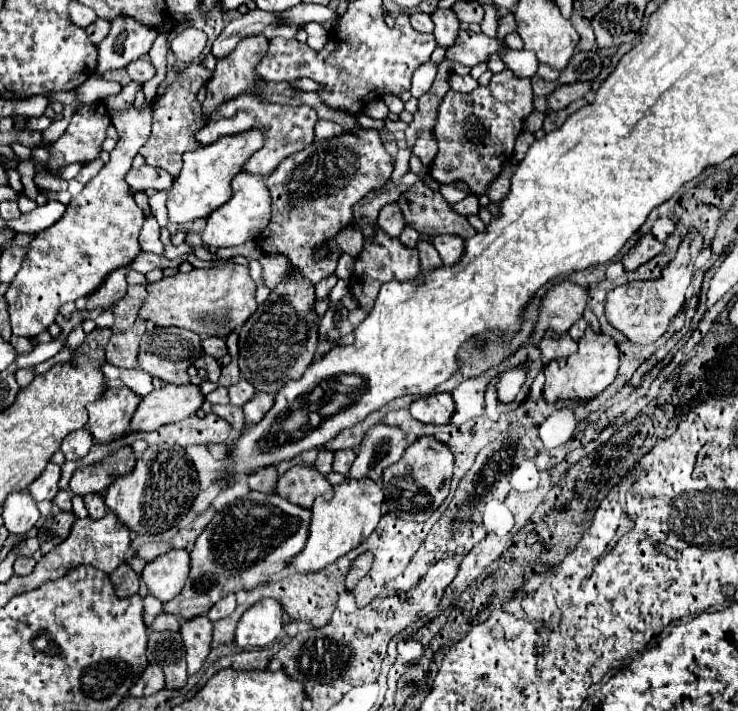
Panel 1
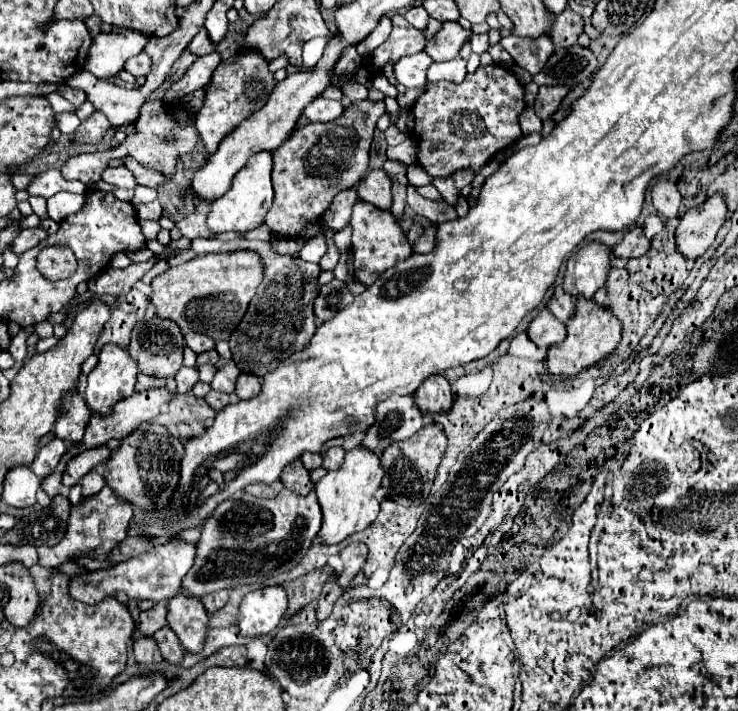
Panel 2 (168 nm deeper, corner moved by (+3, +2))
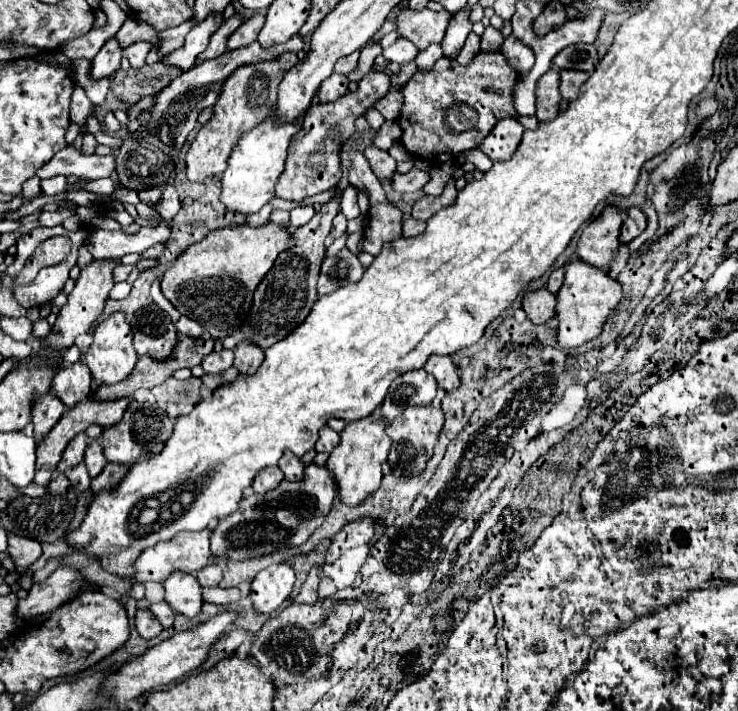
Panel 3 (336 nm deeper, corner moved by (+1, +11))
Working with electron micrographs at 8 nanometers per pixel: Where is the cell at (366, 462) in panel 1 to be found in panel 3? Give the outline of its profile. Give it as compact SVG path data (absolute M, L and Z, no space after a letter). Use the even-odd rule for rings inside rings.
M424 368L422 370L410 370L408 374L402 374L398 376L380 410L382 410L382 416L388 418L388 420L394 420L396 416L400 416L404 412L404 408L410 404L430 404L436 396L436 390L438 390L438 384L436 384L436 378L432 374L428 374Z

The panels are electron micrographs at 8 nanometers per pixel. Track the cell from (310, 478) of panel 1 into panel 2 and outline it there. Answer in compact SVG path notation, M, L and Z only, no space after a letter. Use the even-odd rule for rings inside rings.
M296 459L284 467L280 481L284 483L286 489L292 489L298 495L308 495L314 489L314 483L310 481L310 473L304 469L300 459Z

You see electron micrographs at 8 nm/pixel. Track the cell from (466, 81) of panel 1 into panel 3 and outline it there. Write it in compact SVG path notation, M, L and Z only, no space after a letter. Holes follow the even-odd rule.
M466 4L462 10L458 10L458 14L454 14L450 18L450 26L446 30L446 38L442 40L442 50L446 58L456 58L466 36L472 30L472 22L470 22L470 6Z

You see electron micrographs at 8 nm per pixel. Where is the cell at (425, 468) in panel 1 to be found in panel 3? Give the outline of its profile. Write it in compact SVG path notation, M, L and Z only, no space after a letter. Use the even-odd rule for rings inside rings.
M434 404L408 406L398 418L394 418L394 422L390 422L386 428L386 434L392 438L392 448L388 456L388 464L392 466L392 470L404 476L418 476L424 470L426 460L432 456L432 448L438 440L442 426L444 412Z

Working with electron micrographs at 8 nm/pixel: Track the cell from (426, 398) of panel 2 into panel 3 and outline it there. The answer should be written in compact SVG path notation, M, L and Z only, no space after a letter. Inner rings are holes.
M434 356L434 358L428 358L426 362L426 372L434 374L438 386L446 392L454 390L460 386L460 376L458 376L458 368L454 366L452 358L450 356Z

